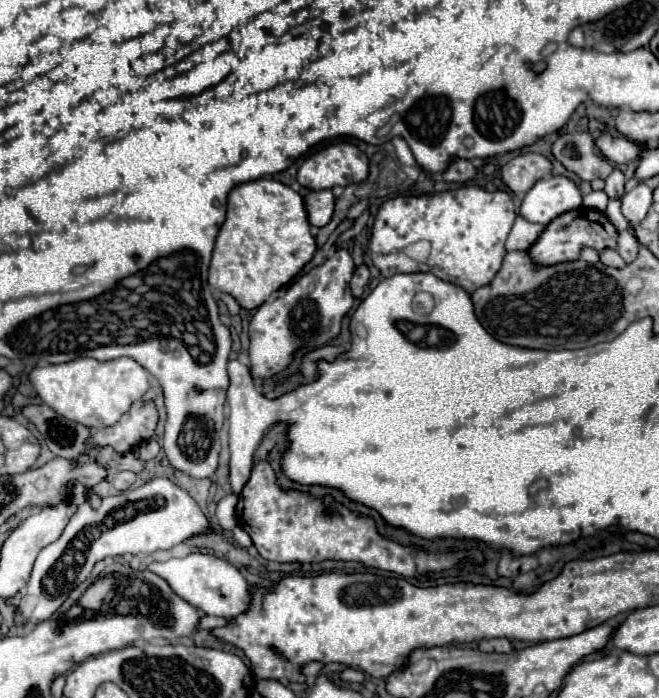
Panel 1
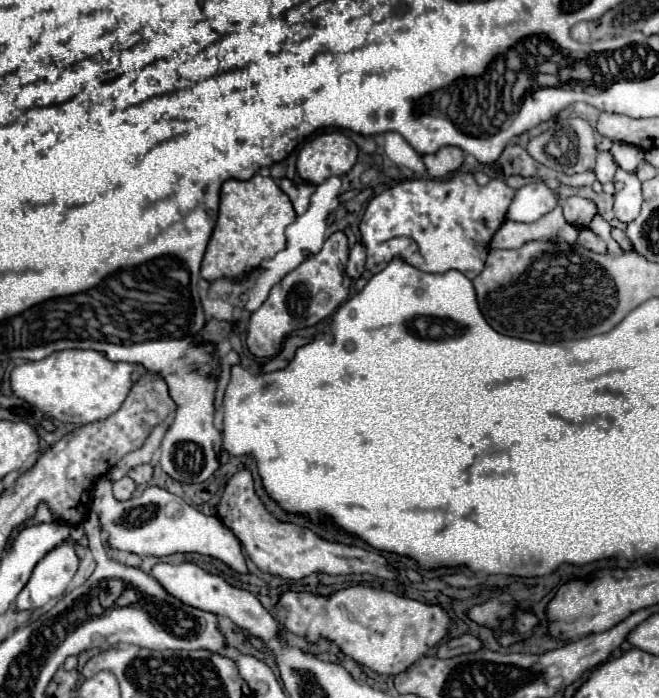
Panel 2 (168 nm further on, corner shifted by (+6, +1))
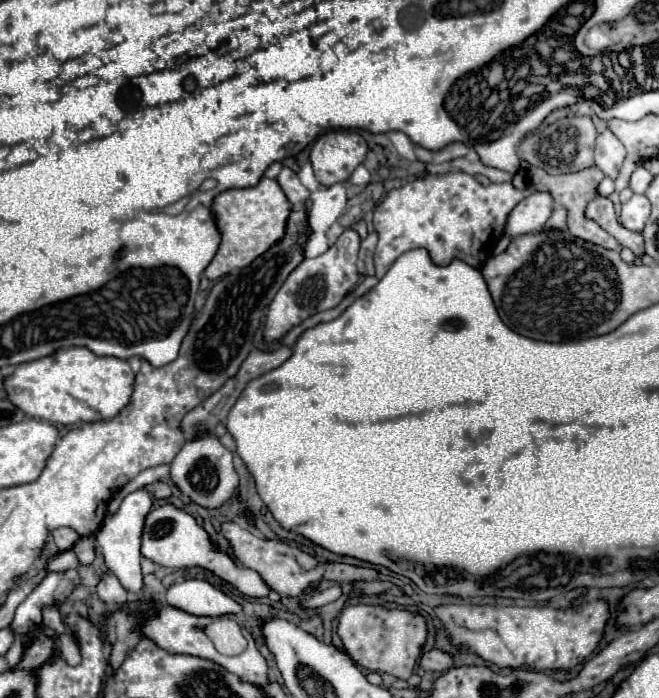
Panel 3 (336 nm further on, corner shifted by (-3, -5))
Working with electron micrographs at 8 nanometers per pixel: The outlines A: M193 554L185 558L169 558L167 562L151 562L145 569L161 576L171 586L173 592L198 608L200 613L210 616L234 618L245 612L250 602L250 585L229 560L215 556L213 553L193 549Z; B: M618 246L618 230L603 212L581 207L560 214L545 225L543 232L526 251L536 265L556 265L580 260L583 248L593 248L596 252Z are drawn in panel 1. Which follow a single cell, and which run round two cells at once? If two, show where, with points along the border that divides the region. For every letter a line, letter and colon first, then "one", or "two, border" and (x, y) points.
A: one
B: one

